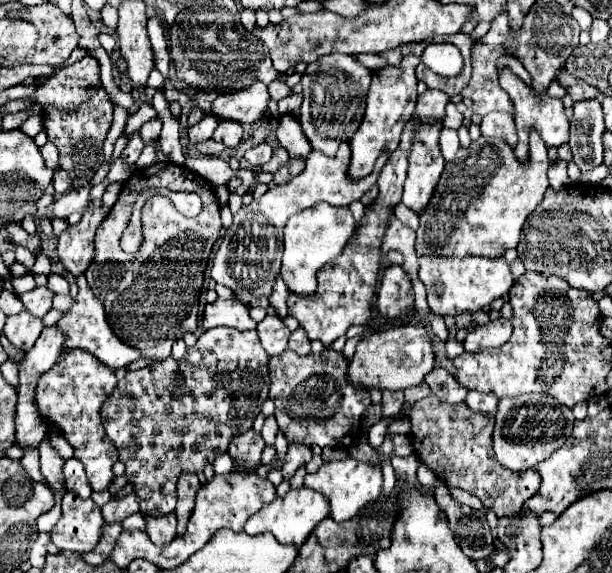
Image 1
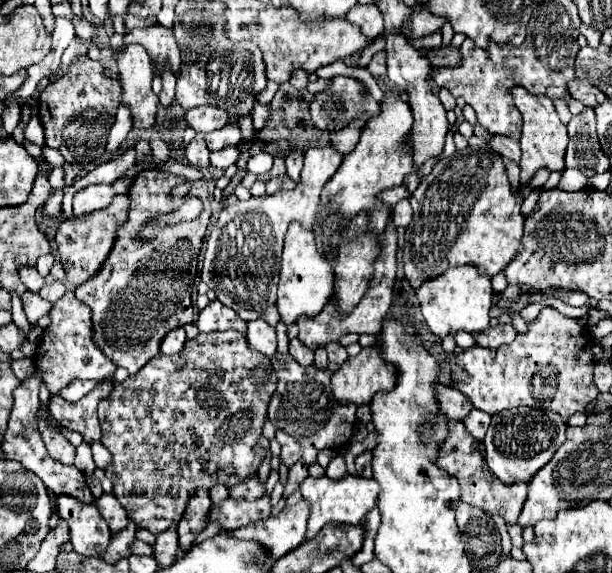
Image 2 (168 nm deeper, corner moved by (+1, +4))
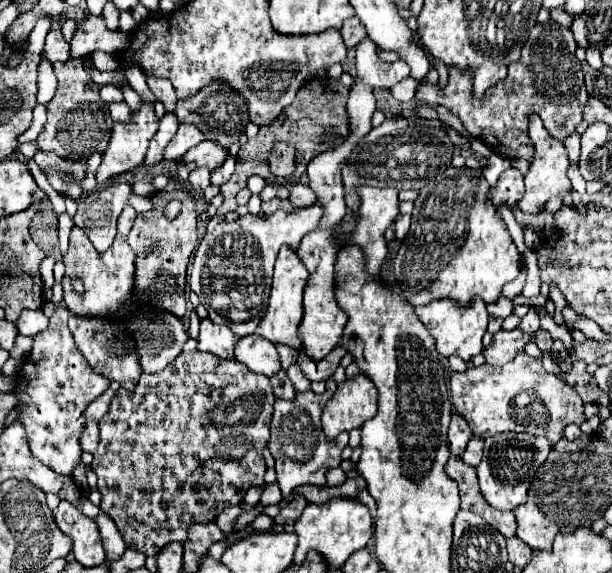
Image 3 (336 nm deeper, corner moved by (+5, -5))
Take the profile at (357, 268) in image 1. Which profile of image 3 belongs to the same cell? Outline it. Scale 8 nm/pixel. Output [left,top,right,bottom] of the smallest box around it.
[297,346,345,382]

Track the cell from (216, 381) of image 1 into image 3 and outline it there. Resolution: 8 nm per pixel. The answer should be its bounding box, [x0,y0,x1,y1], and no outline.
[91,352,273,556]

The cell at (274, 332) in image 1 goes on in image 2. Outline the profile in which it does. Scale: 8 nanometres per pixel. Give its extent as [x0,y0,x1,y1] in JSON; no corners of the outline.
[247,319,277,357]

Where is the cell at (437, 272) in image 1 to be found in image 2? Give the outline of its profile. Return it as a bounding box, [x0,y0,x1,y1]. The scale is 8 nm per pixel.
[417,265,493,337]

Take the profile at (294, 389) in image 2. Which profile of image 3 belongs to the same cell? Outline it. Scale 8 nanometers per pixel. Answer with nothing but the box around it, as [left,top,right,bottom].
[269,384,349,496]

